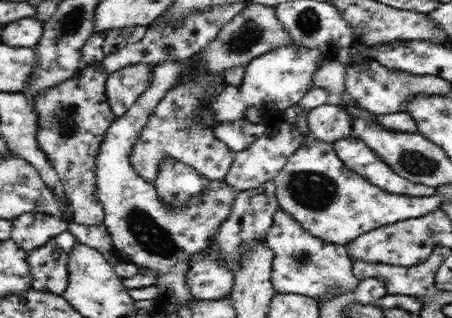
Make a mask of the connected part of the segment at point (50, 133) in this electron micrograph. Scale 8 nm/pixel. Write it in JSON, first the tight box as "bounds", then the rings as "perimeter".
{"bounds":[33,33,116,225],"perimeter":[[[93,33],[80,49],[81,57],[78,62],[80,71],[44,95],[33,97],[34,109],[40,114],[38,121],[38,144],[45,150],[50,163],[54,166],[58,177],[62,180],[66,197],[70,201],[73,221],[82,225],[100,225],[105,217],[102,202],[97,198],[97,155],[105,140],[106,131],[116,121],[116,114],[110,107],[106,97],[106,81],[108,74],[101,67],[101,61],[106,57],[103,51],[104,33]]]}

